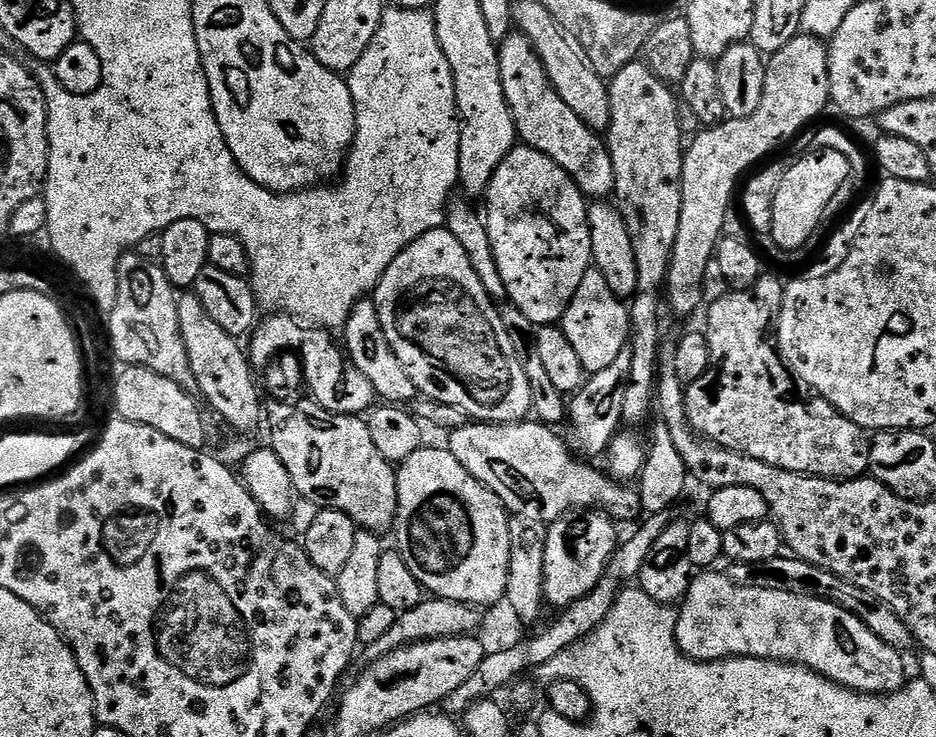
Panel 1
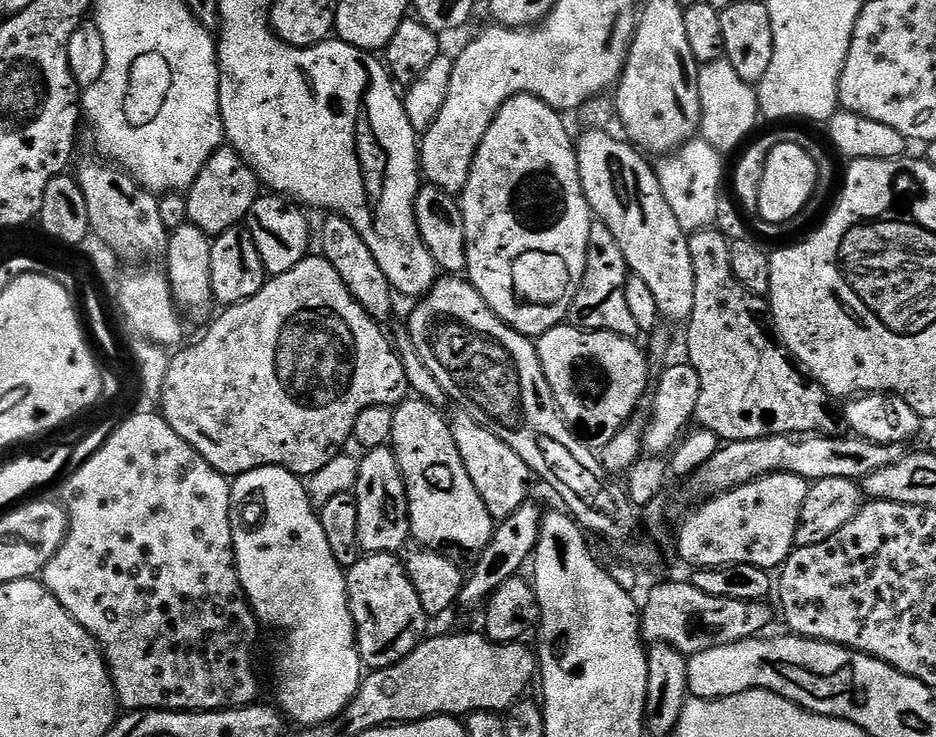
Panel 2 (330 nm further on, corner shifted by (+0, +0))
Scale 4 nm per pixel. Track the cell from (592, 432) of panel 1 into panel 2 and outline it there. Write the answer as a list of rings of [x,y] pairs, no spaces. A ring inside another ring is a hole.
[[[525,502],[518,506],[518,510],[510,514],[510,518],[499,521],[493,527],[486,550],[482,550],[479,556],[475,557],[473,564],[476,565],[473,566],[472,573],[467,573],[464,588],[460,592],[461,605],[465,604],[468,608],[474,607],[475,604],[483,605],[488,597],[498,590],[498,586],[502,586],[507,580],[517,579],[523,573],[520,572],[523,568],[525,571],[526,565],[533,559],[542,517],[542,509],[532,503]]]

